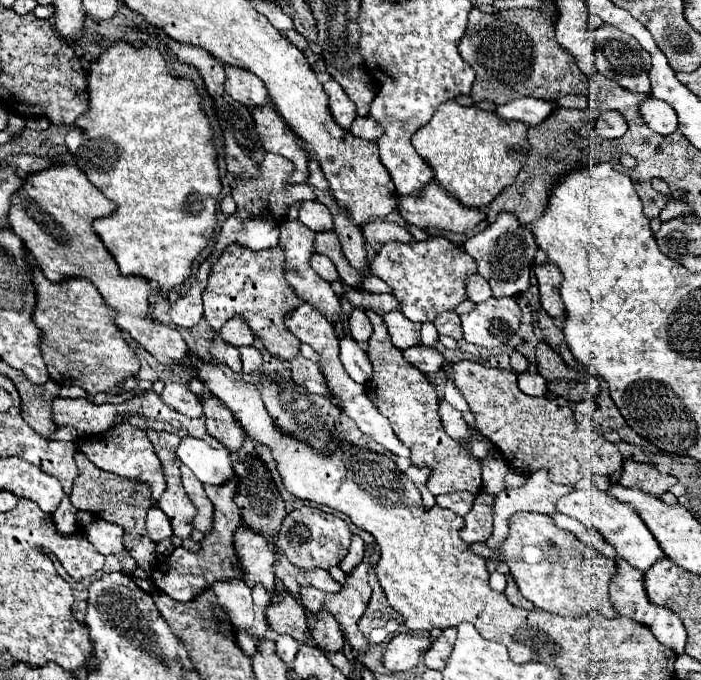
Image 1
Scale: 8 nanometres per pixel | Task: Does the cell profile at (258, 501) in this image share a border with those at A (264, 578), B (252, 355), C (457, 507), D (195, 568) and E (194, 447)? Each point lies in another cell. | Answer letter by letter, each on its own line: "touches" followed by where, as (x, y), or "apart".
A: touches (259, 533)
B: apart
C: apart
D: touches (236, 505)
E: touches (232, 468)

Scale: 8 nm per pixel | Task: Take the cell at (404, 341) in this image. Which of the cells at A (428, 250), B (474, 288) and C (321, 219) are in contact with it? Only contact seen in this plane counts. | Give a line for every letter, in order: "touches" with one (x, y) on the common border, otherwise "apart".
A: touches (408, 318)
B: apart
C: apart

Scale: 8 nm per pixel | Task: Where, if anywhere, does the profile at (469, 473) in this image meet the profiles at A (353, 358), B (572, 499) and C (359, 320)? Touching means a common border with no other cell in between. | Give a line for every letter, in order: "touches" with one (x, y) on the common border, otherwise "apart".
A: touches (371, 367)
B: apart
C: touches (370, 324)

